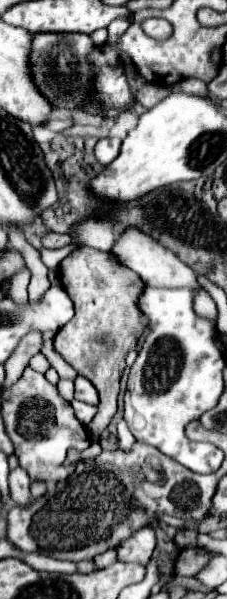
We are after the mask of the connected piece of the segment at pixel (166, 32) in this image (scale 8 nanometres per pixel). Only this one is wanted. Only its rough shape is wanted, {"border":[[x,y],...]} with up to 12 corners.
{"border":[[146,18],[140,26],[154,40],[166,40],[172,26],[162,18]]}

